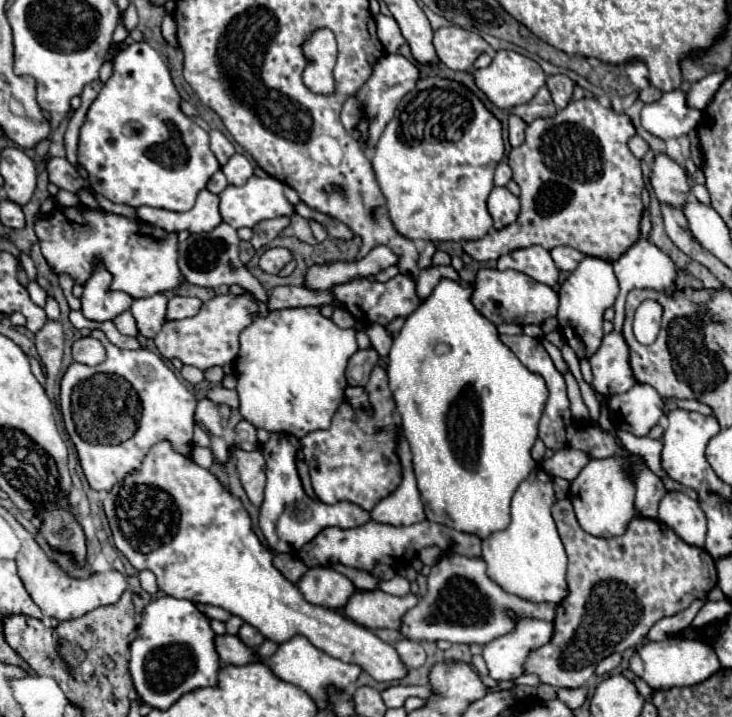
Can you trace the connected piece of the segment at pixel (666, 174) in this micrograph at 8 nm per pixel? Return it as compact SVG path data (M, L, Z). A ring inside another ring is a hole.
M664 153L654 155L652 171L650 171L650 185L654 187L654 193L660 203L682 207L688 199L690 187L686 181L686 171Z

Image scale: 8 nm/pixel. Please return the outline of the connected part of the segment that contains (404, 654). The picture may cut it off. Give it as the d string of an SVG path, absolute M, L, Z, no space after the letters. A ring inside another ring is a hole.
M402 639L402 641L396 645L396 651L400 653L402 661L404 661L410 669L418 669L418 667L422 667L424 661L426 661L426 651L424 651L422 645L416 643L416 641Z

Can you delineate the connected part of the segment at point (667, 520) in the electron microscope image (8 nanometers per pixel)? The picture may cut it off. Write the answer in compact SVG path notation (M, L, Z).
M668 491L660 501L658 521L668 525L688 545L702 547L706 537L706 519L694 499L680 491Z

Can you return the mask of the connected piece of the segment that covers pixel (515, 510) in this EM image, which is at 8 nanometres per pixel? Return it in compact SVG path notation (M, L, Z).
M536 467L512 497L510 525L482 539L482 559L488 565L488 577L522 599L560 603L566 597L566 553L550 515L554 501L552 477L542 467Z

